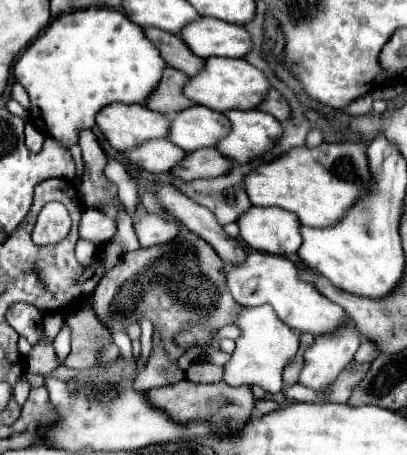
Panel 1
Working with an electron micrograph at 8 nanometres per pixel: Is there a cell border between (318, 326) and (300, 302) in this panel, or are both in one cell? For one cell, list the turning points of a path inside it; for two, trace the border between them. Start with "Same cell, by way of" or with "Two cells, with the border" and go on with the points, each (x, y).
Same cell, by way of (308, 314)

